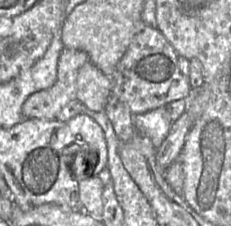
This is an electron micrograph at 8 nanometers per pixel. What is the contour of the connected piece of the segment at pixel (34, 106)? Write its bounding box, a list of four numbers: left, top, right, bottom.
[21,48,88,120]

